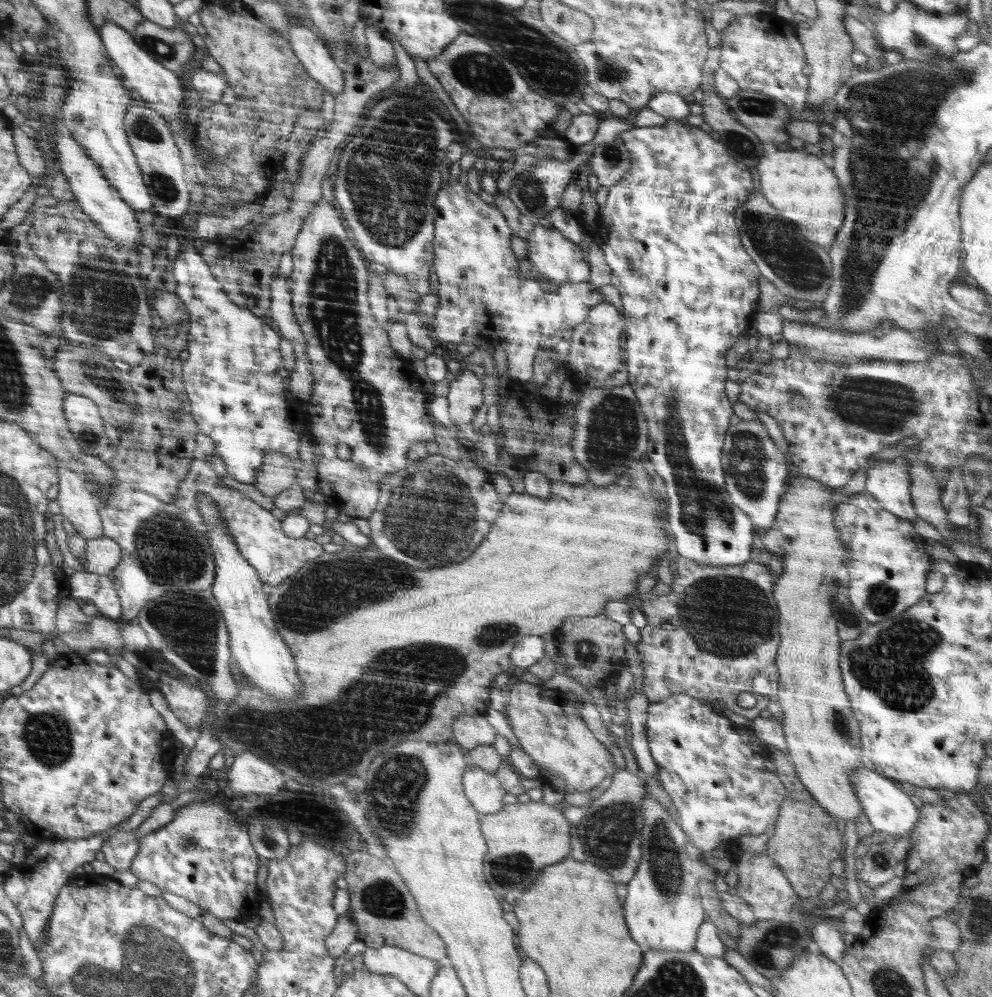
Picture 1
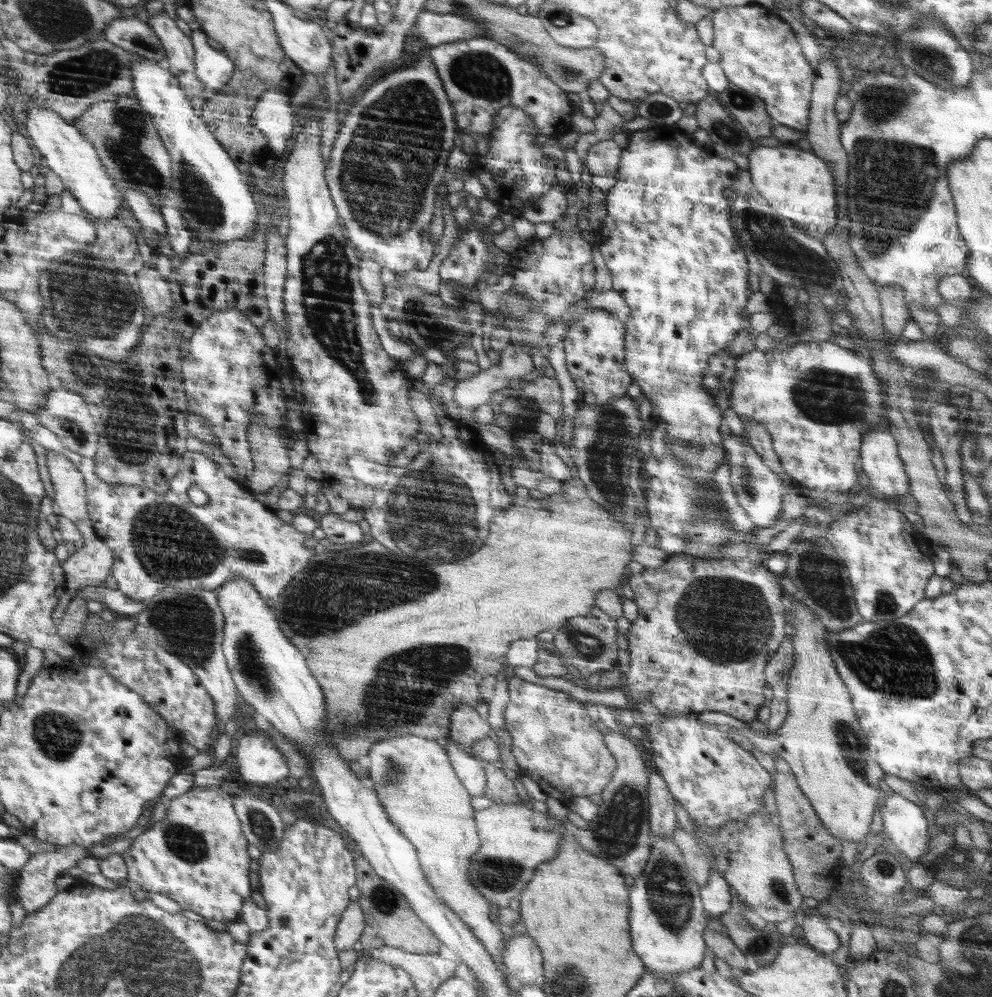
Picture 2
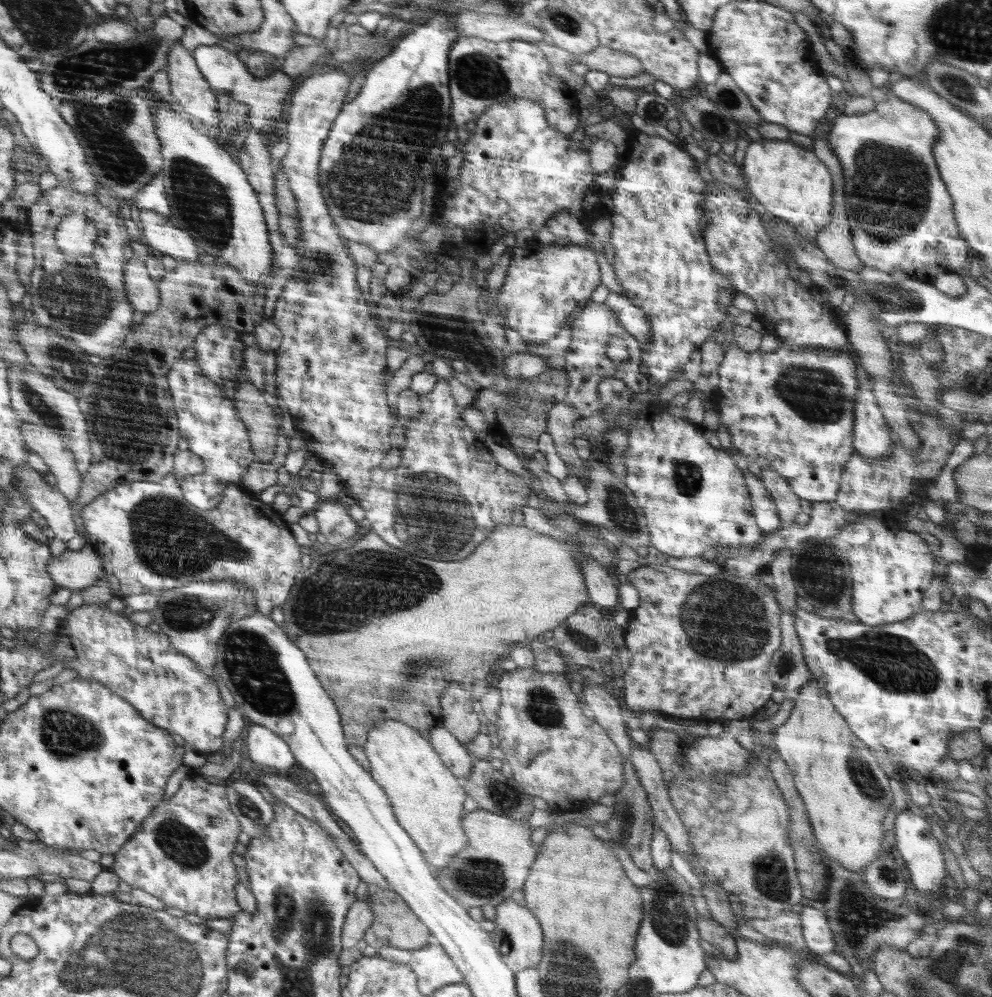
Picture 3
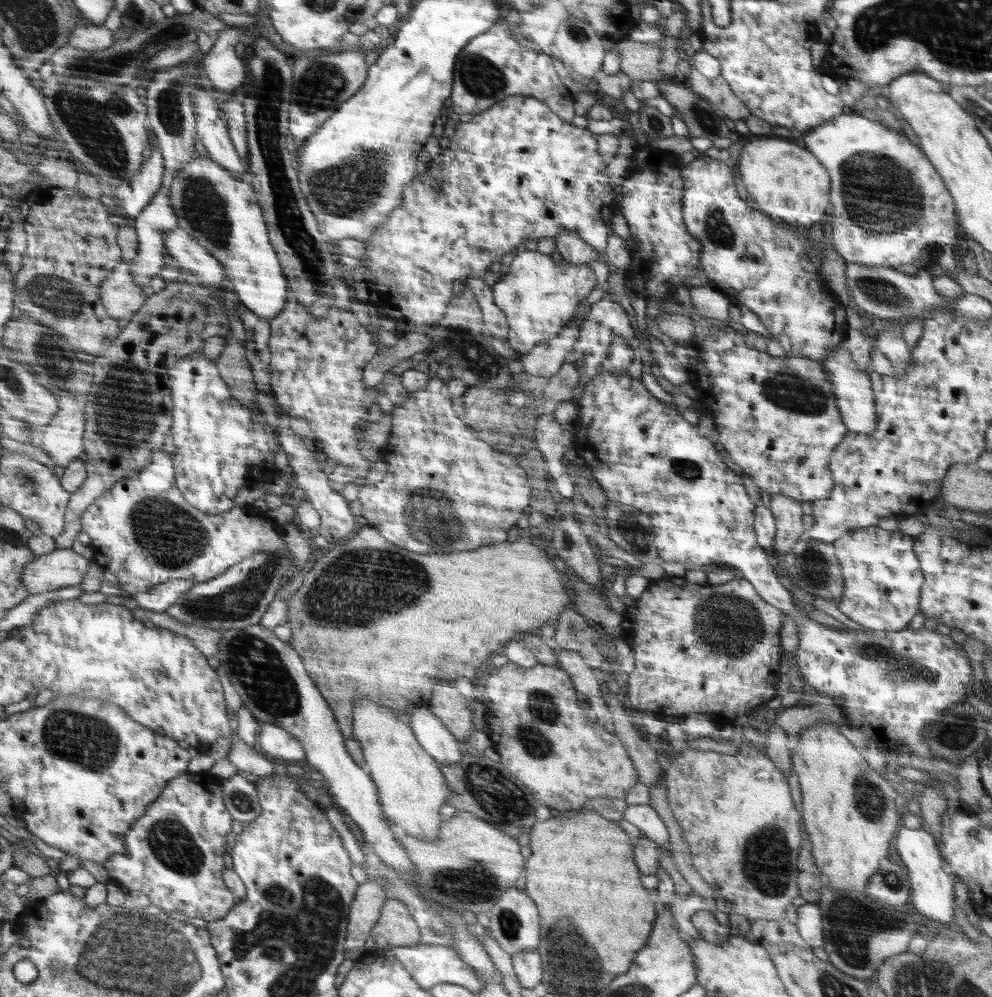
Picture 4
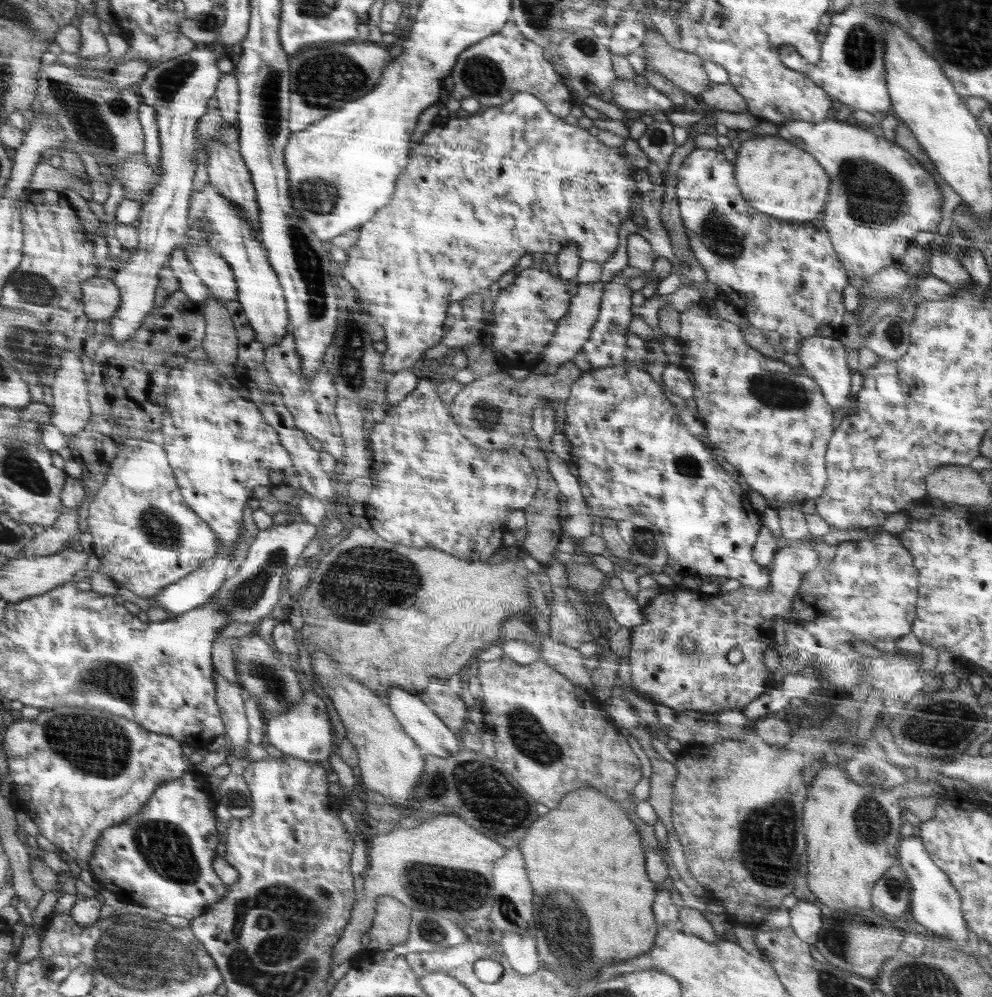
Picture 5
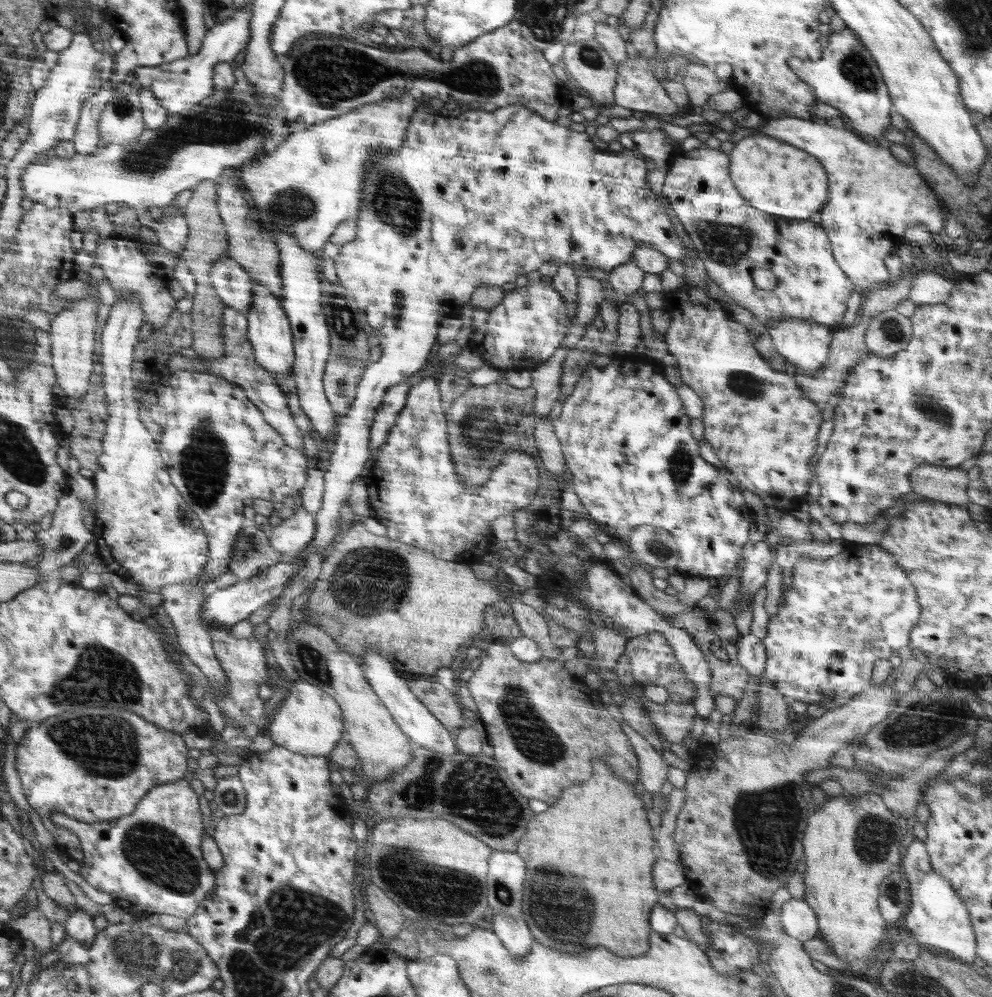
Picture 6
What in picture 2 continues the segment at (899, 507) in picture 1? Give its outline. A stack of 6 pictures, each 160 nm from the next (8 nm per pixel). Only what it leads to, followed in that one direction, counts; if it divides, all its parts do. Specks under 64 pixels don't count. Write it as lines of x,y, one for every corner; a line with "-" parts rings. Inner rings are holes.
870,430
870,434
866,432
861,440
860,458
863,472
867,476
871,488
892,501
894,498
906,496
909,493
909,478
904,462
898,454
896,439
890,435
888,430

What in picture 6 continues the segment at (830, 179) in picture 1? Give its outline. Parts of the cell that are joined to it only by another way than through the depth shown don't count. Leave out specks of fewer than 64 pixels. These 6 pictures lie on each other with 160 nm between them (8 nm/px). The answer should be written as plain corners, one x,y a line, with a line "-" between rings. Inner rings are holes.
749,136
741,139
729,156
729,175
738,192
758,210
776,217
806,220
826,202
828,180
818,158
790,144
768,136

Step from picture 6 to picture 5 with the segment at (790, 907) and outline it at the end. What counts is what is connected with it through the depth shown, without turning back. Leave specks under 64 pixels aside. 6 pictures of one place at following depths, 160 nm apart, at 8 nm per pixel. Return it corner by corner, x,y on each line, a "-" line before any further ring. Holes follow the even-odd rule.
799,901
789,909
789,926
804,942
815,944
821,929
821,911
816,904

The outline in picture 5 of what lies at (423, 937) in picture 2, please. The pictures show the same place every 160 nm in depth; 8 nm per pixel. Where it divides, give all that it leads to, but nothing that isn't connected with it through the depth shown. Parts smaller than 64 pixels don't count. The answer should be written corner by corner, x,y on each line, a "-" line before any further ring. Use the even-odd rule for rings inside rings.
386,895
380,897
377,914
369,928
368,948
375,952
391,951
393,946
401,945
408,940
411,924
410,908
396,898

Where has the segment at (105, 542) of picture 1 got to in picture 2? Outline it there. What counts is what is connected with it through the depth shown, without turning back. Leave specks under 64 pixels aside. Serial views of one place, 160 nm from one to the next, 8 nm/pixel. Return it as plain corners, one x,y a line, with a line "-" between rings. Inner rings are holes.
103,539
87,541
84,546
62,561
65,567
66,592
58,598
58,608
54,612
54,625
58,625
68,611
70,602
87,586
103,586
112,573
116,555

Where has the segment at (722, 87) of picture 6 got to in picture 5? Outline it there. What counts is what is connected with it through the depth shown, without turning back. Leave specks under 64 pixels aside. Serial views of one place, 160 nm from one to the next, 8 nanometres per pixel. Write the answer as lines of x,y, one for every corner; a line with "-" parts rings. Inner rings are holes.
648,30
642,44
644,52
642,58
646,67
652,67
658,74
671,80
676,86
690,94
701,95
709,89
711,80
708,78
703,67
703,60
697,55
671,46
664,37
656,30

